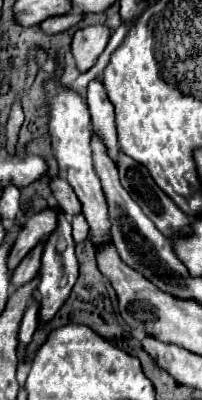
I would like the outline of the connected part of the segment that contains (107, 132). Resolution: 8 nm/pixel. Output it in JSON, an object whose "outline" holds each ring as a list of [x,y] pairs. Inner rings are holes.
{"outline":[[[98,78],[90,80],[86,88],[86,100],[88,100],[90,116],[92,116],[92,126],[104,138],[104,144],[108,146],[108,154],[116,162],[120,146],[118,146],[116,126],[114,126],[114,106],[108,100],[108,94]]]}

